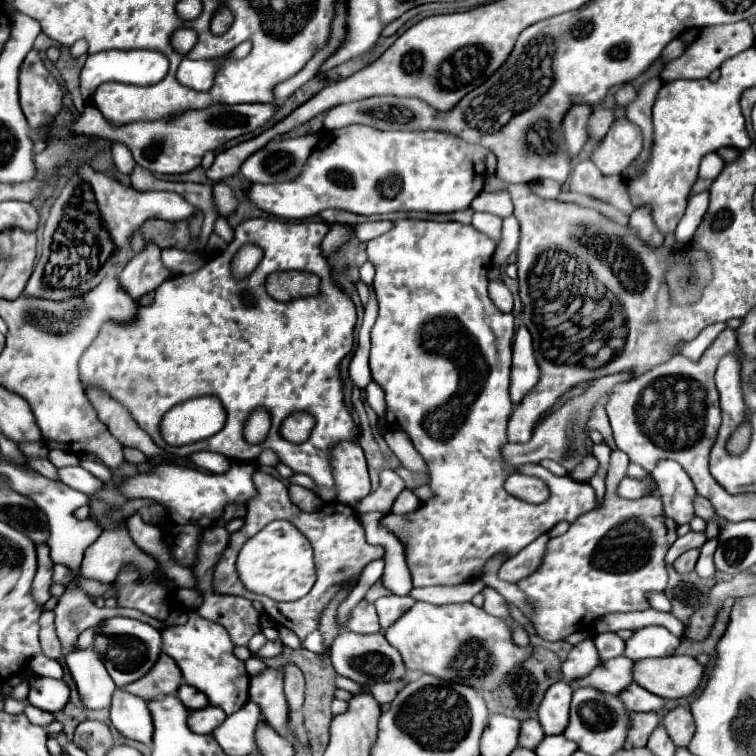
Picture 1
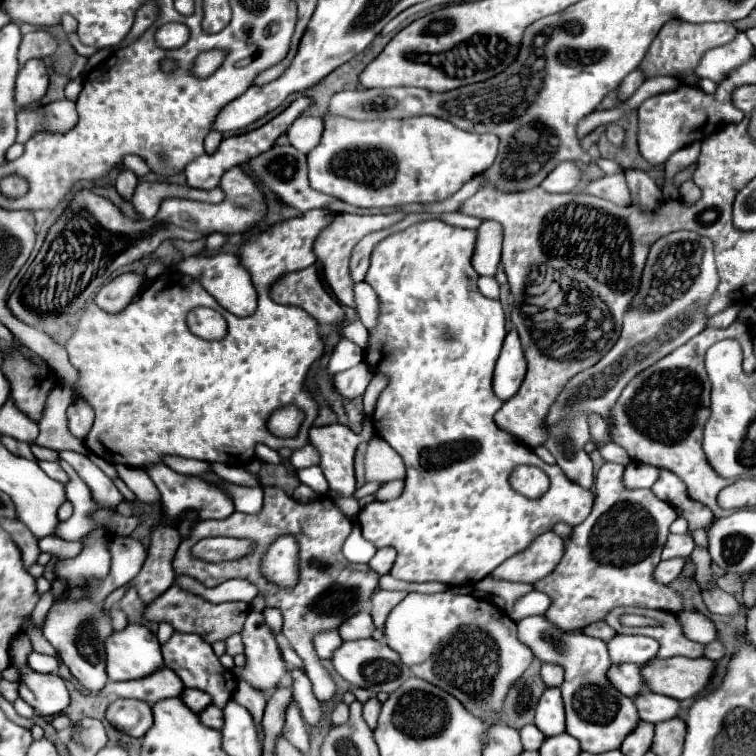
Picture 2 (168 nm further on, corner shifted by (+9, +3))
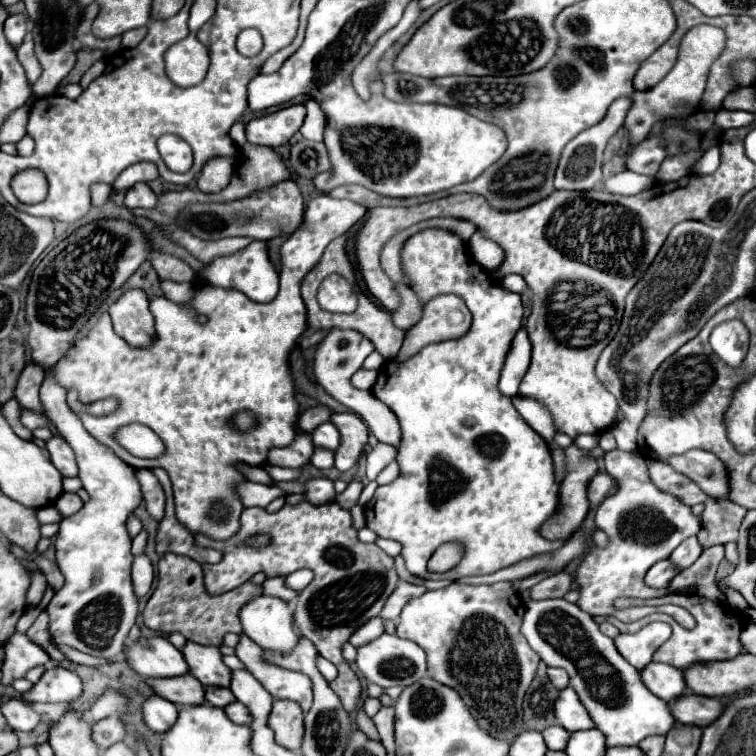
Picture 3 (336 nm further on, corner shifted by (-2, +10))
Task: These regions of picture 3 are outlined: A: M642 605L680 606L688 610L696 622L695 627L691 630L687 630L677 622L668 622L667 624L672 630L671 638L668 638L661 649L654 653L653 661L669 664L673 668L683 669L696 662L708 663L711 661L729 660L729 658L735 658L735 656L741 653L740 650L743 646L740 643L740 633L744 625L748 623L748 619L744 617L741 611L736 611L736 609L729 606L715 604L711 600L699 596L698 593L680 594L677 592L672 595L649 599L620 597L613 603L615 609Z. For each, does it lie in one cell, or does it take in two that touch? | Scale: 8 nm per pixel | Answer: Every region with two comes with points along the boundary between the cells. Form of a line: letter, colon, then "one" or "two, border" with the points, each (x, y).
A: one

